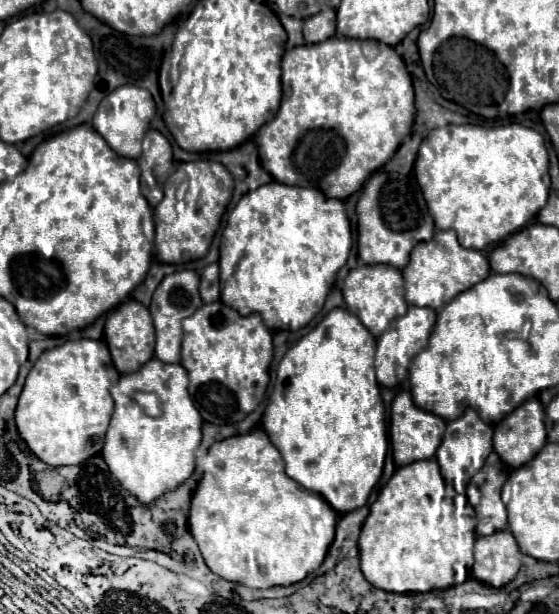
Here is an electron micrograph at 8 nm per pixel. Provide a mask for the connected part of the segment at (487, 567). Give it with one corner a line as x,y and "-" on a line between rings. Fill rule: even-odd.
509,530
479,536
475,542
473,576
491,588
509,584
521,568
521,552

